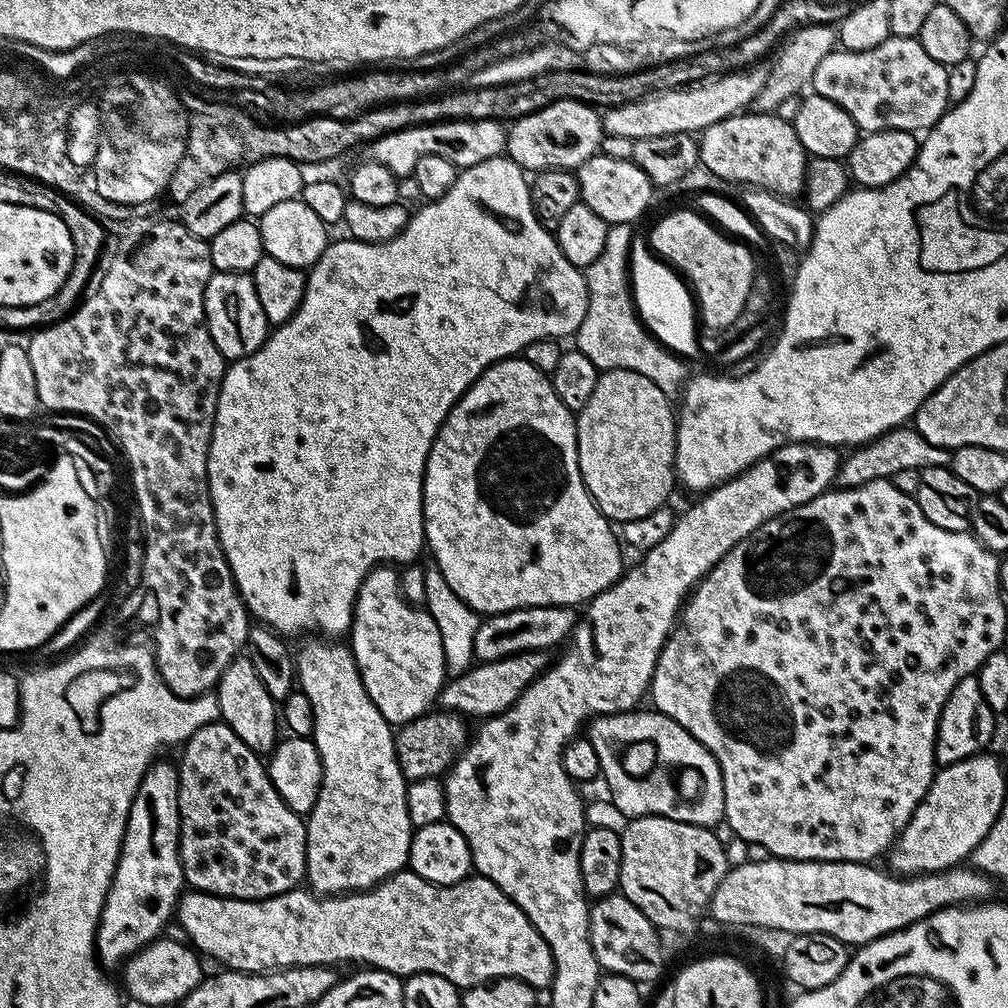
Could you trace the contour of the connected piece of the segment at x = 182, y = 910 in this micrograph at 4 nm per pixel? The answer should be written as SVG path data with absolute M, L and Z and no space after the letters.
M401 870L394 876L388 877L374 888L369 888L367 892L350 892L339 896L325 896L317 894L303 887L294 888L286 894L271 896L265 900L235 900L225 896L212 896L208 892L197 892L188 890L181 895L180 902L176 906L175 919L180 919L180 924L184 927L184 932L189 936L191 947L197 953L205 957L213 956L225 969L234 972L271 972L282 968L301 968L302 966L341 966L340 964L358 964L354 966L371 966L373 969L393 972L396 976L407 978L419 972L433 972L442 978L446 978L451 984L463 990L472 988L476 984L484 984L487 980L497 980L498 978L518 978L526 982L531 988L537 990L547 989L552 983L554 974L554 962L550 954L550 946L534 930L534 926L522 914L522 910L512 899L504 893L501 888L494 886L486 877L479 874L470 874L462 882L457 884L432 884L426 878L422 878L411 870Z

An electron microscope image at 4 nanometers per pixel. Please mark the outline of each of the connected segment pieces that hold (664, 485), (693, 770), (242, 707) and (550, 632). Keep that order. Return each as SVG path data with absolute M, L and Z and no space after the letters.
M625 368L601 371L598 386L590 394L590 402L575 417L576 453L584 485L592 501L600 507L609 521L623 522L645 518L652 511L669 503L672 487L677 487L676 474L676 422L674 404L670 397L650 378Z
M641 710L622 712L615 716L597 716L586 728L588 740L594 746L594 750L598 750L598 758L602 762L600 766L600 776L602 780L608 783L608 792L612 795L613 806L624 815L624 818L665 816L666 818L674 818L678 822L701 824L704 828L712 828L716 826L716 823L721 823L721 821L724 820L724 787L722 786L720 767L716 759L710 754L710 750L706 750L706 746L702 746L702 742L698 742L682 726L678 726L678 722L674 722L670 717L663 716L663 714L655 710L649 710L649 712L640 711Z
M248 658L233 660L216 685L214 695L220 707L220 720L228 724L230 730L234 730L234 734L238 734L238 738L242 738L246 746L250 746L250 750L258 754L271 753L278 743L278 704L267 693L252 661Z
M547 604L485 615L478 626L478 634L474 636L474 657L480 662L494 662L523 652L552 650L555 644L563 645L571 637L578 623L576 612L572 606Z

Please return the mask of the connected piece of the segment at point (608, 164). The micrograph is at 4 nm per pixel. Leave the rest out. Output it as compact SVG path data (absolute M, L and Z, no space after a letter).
M603 154L591 156L582 167L575 169L580 183L580 199L590 206L598 218L602 218L609 226L613 224L635 225L636 219L648 208L652 200L654 185L650 177L632 160L610 158Z

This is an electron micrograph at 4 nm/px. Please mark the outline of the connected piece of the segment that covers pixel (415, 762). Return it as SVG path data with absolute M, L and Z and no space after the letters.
M429 710L408 724L399 725L394 732L396 757L405 781L443 777L470 739L470 728L464 724L467 724L465 717L457 713Z

